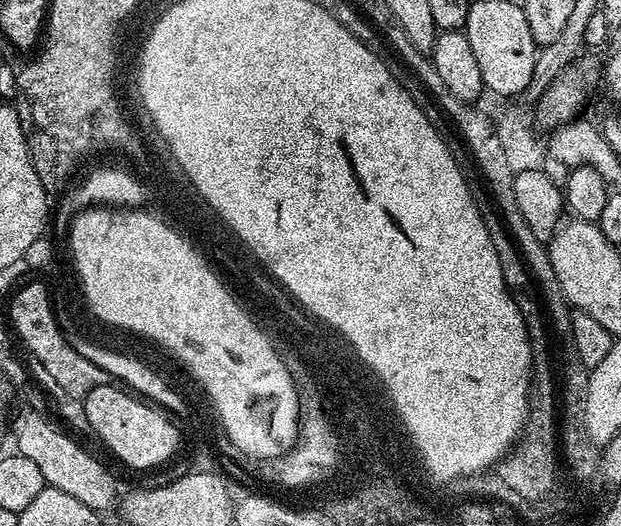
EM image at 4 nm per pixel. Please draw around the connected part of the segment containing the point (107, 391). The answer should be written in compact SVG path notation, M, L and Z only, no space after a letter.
M105 384L94 388L94 392L87 394L82 401L91 433L97 434L112 449L114 457L121 458L136 470L162 465L180 442L180 434L171 422L173 419L163 409L133 396L119 385Z

